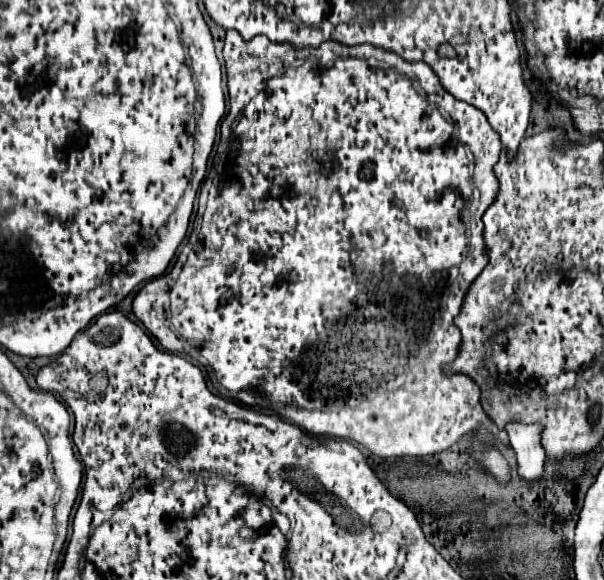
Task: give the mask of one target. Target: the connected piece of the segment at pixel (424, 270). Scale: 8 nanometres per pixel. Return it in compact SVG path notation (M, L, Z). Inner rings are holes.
M229 30L223 48L223 60L229 94L229 111L225 116L225 126L229 126L231 136L225 160L221 160L211 172L213 184L207 198L207 210L203 214L199 244L189 254L177 282L171 274L165 274L161 278L147 282L137 292L133 300L133 314L137 316L137 320L143 322L143 326L169 352L183 352L187 340L191 346L199 348L199 354L215 370L215 376L225 390L235 394L249 394L249 398L253 398L253 404L265 402L265 406L269 408L279 408L283 404L285 410L289 410L289 422L293 422L309 434L357 442L381 458L437 454L455 446L459 440L469 438L473 432L477 434L481 428L497 442L509 444L507 434L501 432L493 424L493 420L483 412L479 402L479 386L463 374L449 378L441 372L441 366L455 358L461 342L461 334L453 324L453 318L461 311L467 286L487 264L485 244L481 236L481 216L487 210L487 206L495 200L499 188L491 168L497 162L501 150L499 136L487 122L487 116L467 102L457 102L449 98L447 92L439 86L437 76L429 70L429 66L407 64L397 54L367 44L341 46L337 42L323 42L319 48L293 50L291 46L275 44L265 36L255 36L253 40L245 42L235 30ZM331 52L337 52L335 60L331 60ZM411 80L419 82L419 86L427 92L427 98L421 98L417 94ZM171 324L177 332L181 332L183 338L173 330Z

